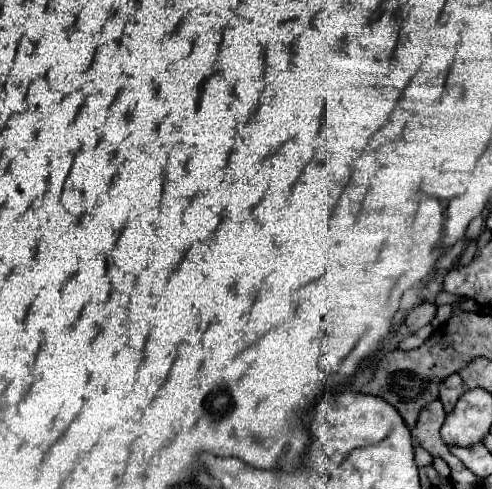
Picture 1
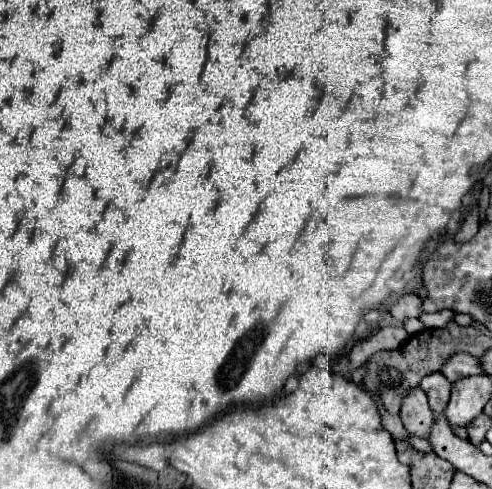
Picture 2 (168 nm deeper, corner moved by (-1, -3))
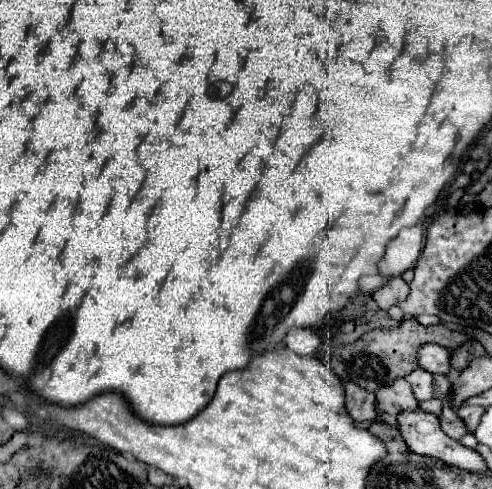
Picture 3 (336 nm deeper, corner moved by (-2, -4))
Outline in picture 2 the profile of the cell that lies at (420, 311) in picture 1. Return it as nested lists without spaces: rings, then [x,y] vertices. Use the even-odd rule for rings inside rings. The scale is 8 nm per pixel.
[[[405,295],[403,299],[399,299],[393,307],[391,307],[391,315],[399,321],[405,321],[405,319],[411,319],[411,317],[421,317],[421,307],[423,307],[423,301],[419,295]]]

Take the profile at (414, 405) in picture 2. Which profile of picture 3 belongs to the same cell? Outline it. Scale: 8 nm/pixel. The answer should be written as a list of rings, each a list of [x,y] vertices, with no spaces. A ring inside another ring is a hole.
[[[396,378],[394,382],[376,392],[376,406],[378,412],[396,414],[404,408],[418,408],[418,402],[412,396],[410,384],[406,384],[404,378]]]

